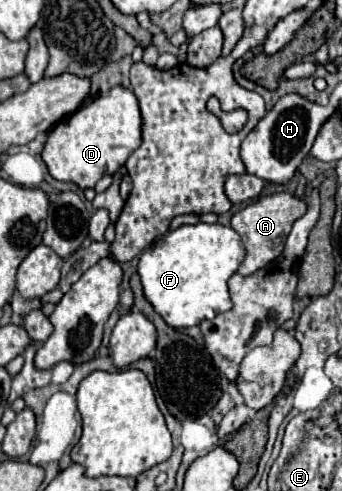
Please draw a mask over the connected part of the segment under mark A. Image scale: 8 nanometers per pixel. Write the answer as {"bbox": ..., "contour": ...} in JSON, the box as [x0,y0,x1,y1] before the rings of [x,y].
{"bbox":[232,193,308,275],"contour":[[[274,193],[274,195],[266,195],[260,197],[258,201],[246,205],[244,209],[240,209],[238,213],[234,213],[232,217],[232,229],[242,237],[242,243],[246,247],[246,257],[238,269],[240,275],[252,275],[254,271],[266,267],[270,261],[274,261],[286,243],[286,237],[290,233],[290,225],[302,217],[302,213],[306,213],[308,205],[290,193]]]}

